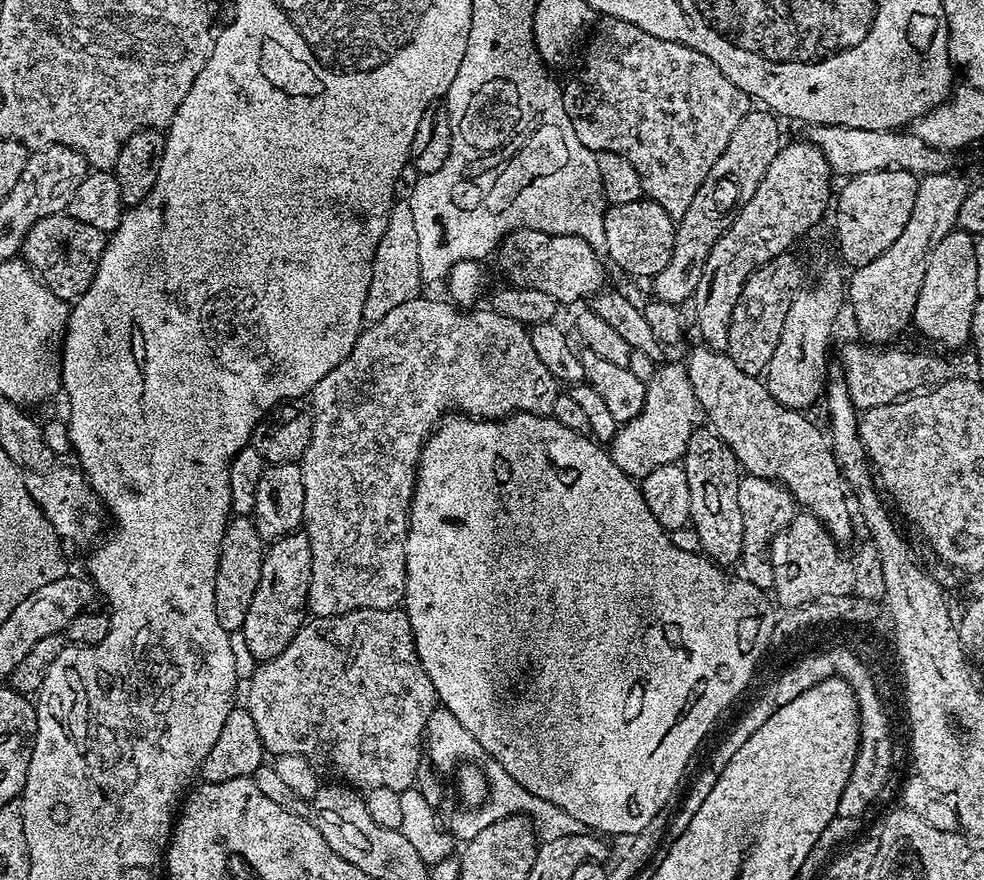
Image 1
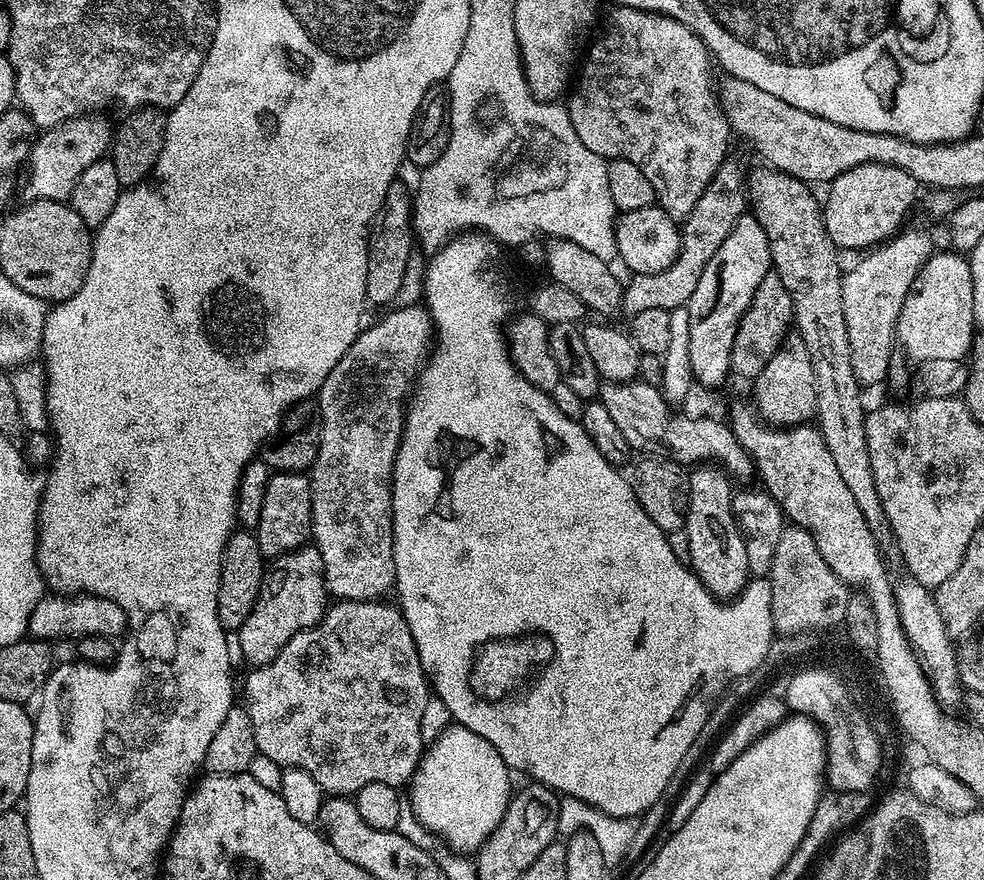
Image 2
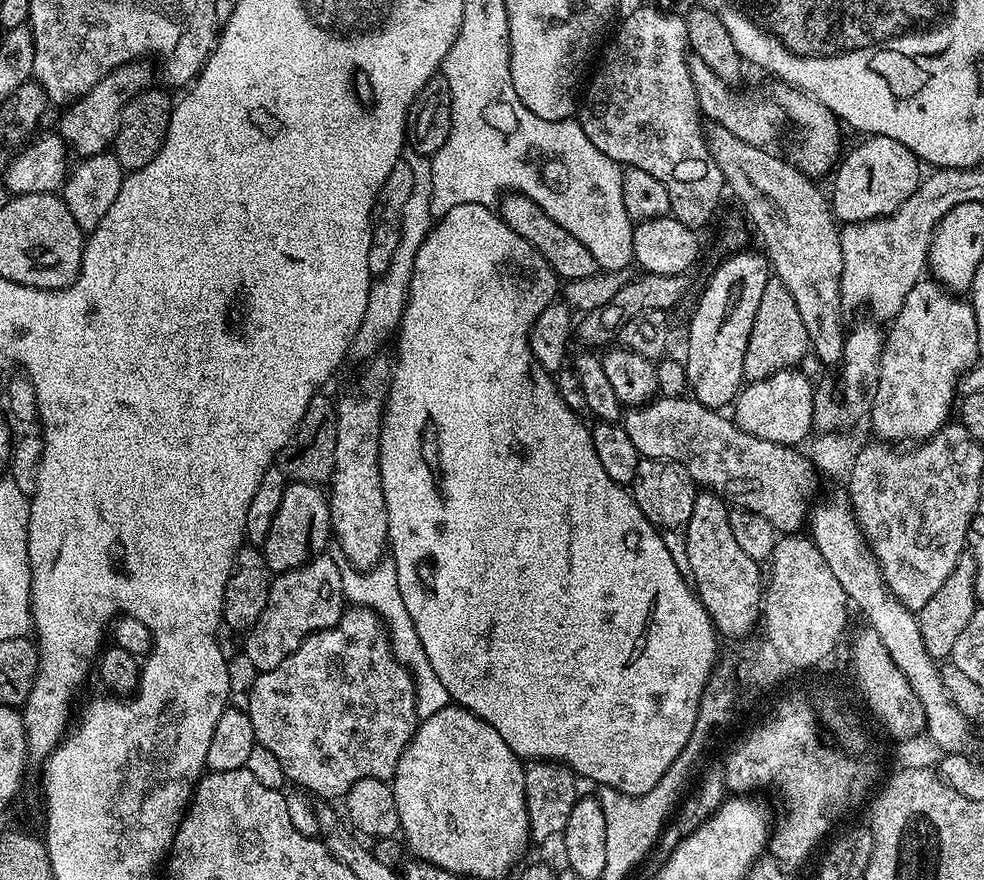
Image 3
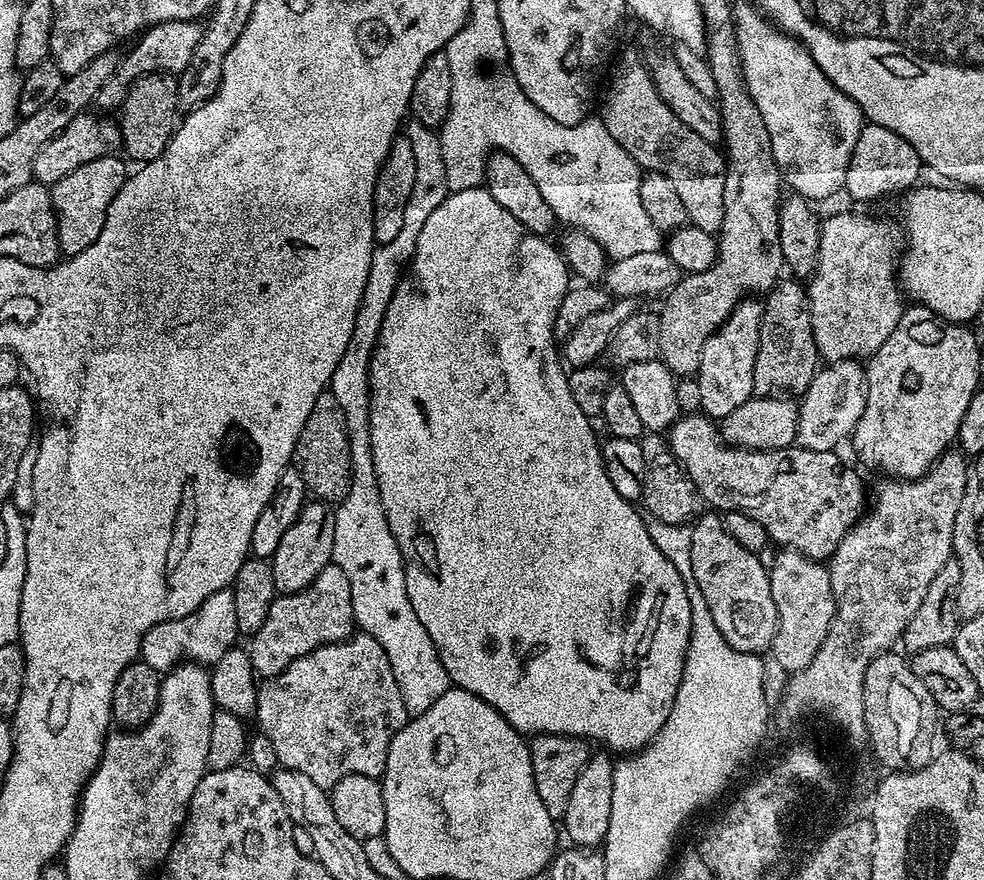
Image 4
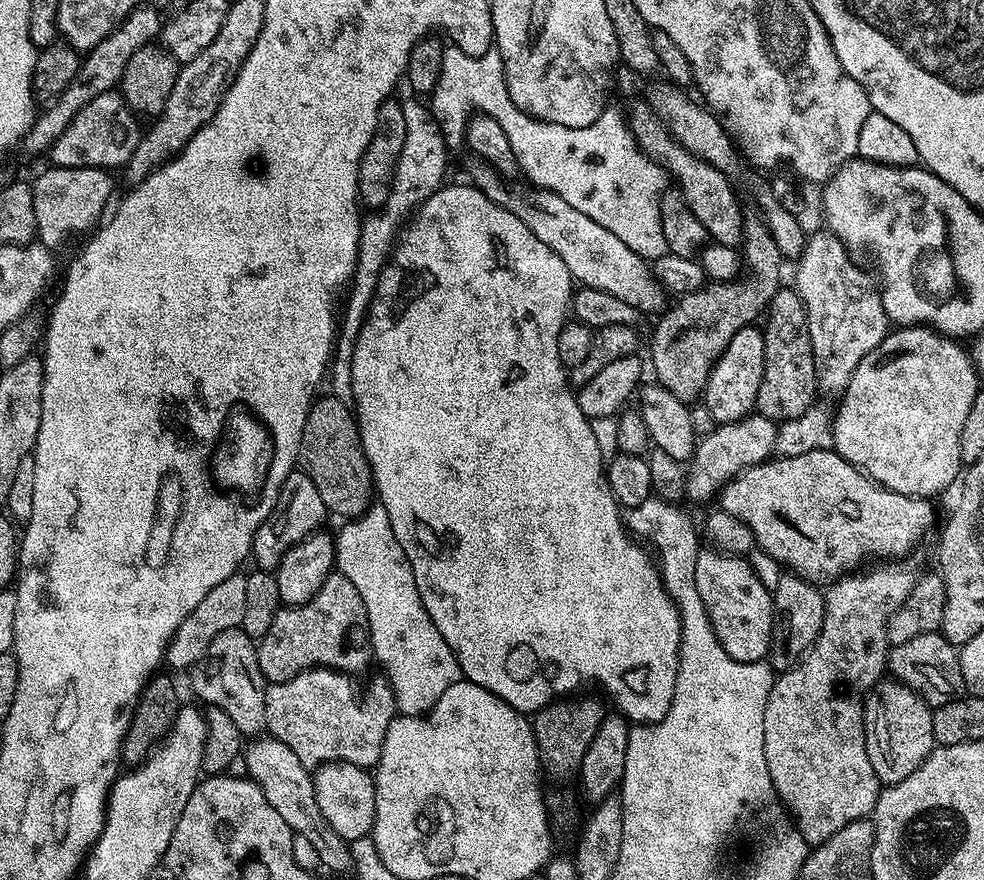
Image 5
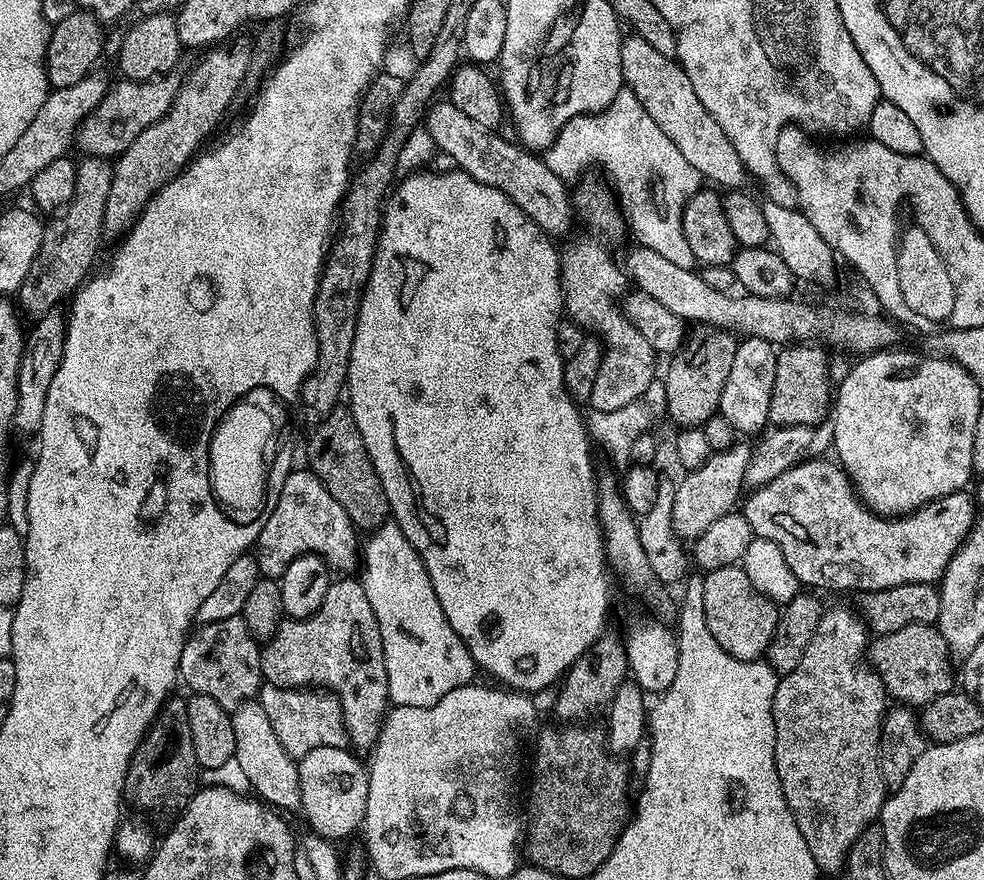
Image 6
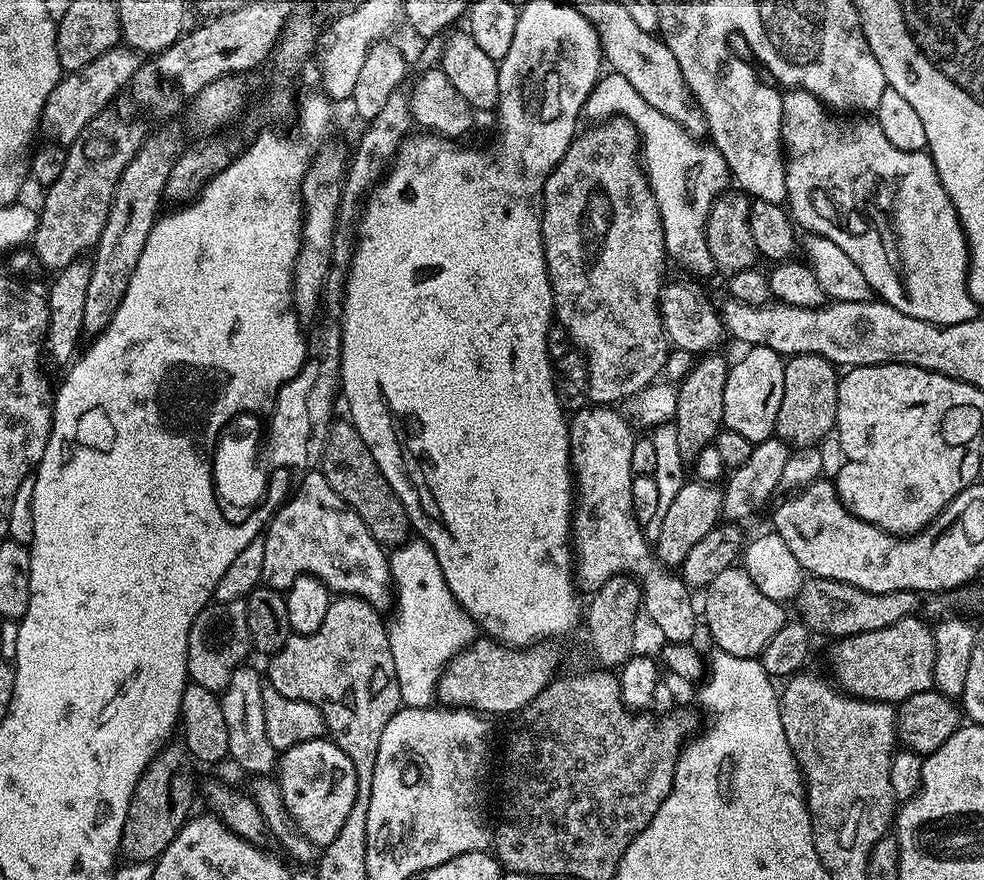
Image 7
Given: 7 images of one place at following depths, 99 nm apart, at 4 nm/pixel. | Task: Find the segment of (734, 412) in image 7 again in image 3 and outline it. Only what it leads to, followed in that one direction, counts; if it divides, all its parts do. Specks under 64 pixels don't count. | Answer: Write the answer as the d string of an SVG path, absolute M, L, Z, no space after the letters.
M741 250L723 258L712 272L708 285L700 292L700 301L688 324L688 356L683 357L688 375L688 388L699 404L724 410L740 395L745 383L742 361L746 358L746 342L754 330L754 314L762 302L762 290L770 279L767 256L759 251Z

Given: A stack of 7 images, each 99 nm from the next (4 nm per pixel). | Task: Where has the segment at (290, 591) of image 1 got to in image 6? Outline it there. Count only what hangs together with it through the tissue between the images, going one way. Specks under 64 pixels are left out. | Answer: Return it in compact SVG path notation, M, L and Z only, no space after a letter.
M336 578L322 598L322 606L305 620L285 619L273 636L269 636L260 649L260 669L267 683L279 688L311 688L327 690L337 696L342 706L344 725L353 749L375 748L380 730L384 726L386 713L390 708L388 679L382 654L382 638L378 630L378 618L370 610L366 590L356 578Z

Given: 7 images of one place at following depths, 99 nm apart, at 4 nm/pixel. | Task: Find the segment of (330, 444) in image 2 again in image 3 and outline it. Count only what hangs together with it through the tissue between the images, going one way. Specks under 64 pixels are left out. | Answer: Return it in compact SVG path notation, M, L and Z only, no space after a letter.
M377 354L373 356L371 360L367 361L361 368L364 369L361 370L360 377L358 377L340 397L337 395L334 400L334 407L336 410L336 449L334 450L334 470L332 471L330 487L327 489L326 495L328 497L328 505L330 506L330 514L332 515L334 540L335 543L340 543L340 548L344 551L345 557L343 556L343 559L345 561L348 559L347 563L357 570L367 570L385 559L386 549L389 547L388 515L386 514L386 502L384 501L384 495L382 494L382 478L380 477L380 427L384 421L384 410L388 402L388 387L390 386L390 382L394 375L394 364L389 357L387 360L387 358L384 357L384 354Z

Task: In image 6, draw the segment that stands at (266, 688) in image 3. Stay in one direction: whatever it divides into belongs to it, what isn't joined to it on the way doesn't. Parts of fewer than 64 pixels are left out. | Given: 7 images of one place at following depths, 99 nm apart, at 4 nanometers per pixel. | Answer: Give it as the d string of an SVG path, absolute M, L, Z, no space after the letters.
M264 682L260 686L258 702L262 710L266 710L266 718L270 718L278 742L282 742L294 758L310 754L310 750L318 750L320 746L342 748L349 743L340 700L327 690L279 688Z

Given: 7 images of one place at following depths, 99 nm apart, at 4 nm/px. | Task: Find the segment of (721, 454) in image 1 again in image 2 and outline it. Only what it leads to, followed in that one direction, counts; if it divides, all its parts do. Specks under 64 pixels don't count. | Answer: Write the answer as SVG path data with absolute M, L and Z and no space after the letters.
M719 466L693 467L687 473L687 480L688 513L682 529L690 542L690 558L687 563L704 583L706 590L710 590L710 594L714 594L718 600L731 601L748 587L750 579L746 542L732 509L733 481Z

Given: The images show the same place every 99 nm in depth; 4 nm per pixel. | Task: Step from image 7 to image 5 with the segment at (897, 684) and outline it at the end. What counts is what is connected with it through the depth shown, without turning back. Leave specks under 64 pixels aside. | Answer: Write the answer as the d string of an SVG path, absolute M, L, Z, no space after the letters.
M943 631L918 634L910 642L895 645L888 654L887 671L931 706L959 700L966 692L957 645L951 644Z

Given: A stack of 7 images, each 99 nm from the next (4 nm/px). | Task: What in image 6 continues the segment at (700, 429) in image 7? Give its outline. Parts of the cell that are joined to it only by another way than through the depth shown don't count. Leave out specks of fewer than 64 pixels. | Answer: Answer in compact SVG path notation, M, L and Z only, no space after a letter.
M711 324L693 327L690 335L671 357L668 373L664 376L664 400L668 403L668 416L681 429L701 427L710 417L717 415L722 386L734 363L734 350L738 343L733 333L715 328Z

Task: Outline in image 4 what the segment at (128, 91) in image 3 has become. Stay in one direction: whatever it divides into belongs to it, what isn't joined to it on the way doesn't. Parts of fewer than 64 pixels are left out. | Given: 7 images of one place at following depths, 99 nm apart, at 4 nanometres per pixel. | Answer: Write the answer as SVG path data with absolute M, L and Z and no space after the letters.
M171 20L154 24L151 28L141 32L135 43L131 45L133 48L128 53L125 51L121 55L120 65L114 78L110 78L110 82L106 82L106 86L102 86L102 90L98 90L95 107L100 110L108 110L104 108L119 109L120 105L124 103L130 85L146 74L151 72L179 74L182 70L186 70L201 35L201 25L195 20Z

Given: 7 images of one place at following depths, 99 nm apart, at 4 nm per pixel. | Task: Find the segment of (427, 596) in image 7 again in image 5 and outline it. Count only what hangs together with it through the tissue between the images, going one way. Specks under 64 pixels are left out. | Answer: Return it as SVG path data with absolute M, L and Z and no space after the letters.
M374 502L366 509L362 515L349 519L348 524L339 533L335 533L336 541L336 562L335 567L350 582L354 582L358 594L362 594L362 606L366 606L366 618L370 626L370 638L372 639L372 655L375 663L381 664L383 675L386 677L388 685L394 690L396 699L396 710L402 716L423 716L429 712L454 686L461 680L458 658L454 650L438 634L438 626L430 622L430 614L426 614L426 606L422 606L422 598L418 586L414 582L414 570L398 542L394 538L394 530L390 526L390 514L386 506L379 502Z

